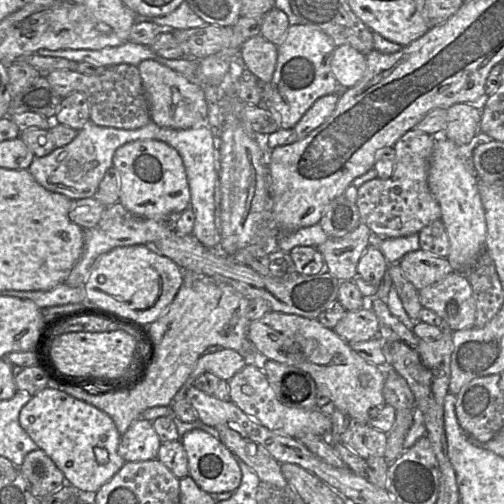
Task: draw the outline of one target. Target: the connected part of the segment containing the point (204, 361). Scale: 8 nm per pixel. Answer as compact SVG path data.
M221 349L214 353L205 352L200 356L189 378L174 396L173 402L186 397L189 387L194 380L205 372L210 372L224 381L230 380L247 364L246 359L232 349Z

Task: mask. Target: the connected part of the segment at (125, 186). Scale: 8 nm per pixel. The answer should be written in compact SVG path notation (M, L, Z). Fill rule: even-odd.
M137 140L119 147L113 166L120 173L121 203L129 212L147 219L174 219L190 207L190 189L183 160L176 149L159 140Z

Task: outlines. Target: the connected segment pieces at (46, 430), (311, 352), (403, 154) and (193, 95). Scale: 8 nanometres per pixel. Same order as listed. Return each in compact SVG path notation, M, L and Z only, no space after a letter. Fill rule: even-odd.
M47 386L24 405L19 423L30 438L63 472L67 484L95 494L125 464L118 454L121 439L115 422L104 411L53 386Z
M270 311L262 318L249 323L248 338L264 360L291 365L309 373L317 389L322 390L330 398L334 407L348 415L354 423L368 424L369 411L385 403L383 386L389 367L378 367L369 363L351 348L350 343L336 334L333 329L323 326L317 319Z
M411 129L393 146L396 154L395 169L389 179L375 178L358 188L356 204L361 222L365 223L375 238L396 238L419 233L435 220L441 219L441 208L428 186L429 162L433 152L435 137L422 131Z
M144 60L137 67L150 108L151 121L160 127L170 129L208 125L208 106L204 91L199 85L154 60Z

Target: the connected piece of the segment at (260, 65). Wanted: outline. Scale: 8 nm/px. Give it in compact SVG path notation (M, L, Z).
M262 35L247 39L240 49L245 67L258 80L270 83L276 69L278 46Z

